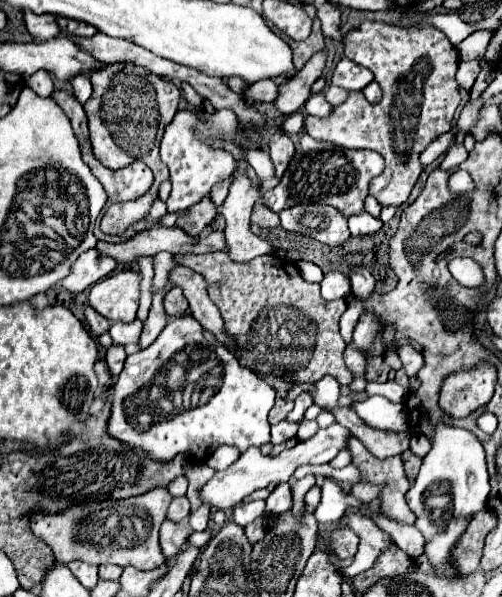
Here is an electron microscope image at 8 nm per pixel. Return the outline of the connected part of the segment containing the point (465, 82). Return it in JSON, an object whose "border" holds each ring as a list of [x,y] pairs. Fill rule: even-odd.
{"border":[[[461,61],[458,65],[457,75],[457,85],[465,91],[469,91],[473,87],[473,81],[477,77],[477,71],[479,71],[479,63],[477,61]]]}

